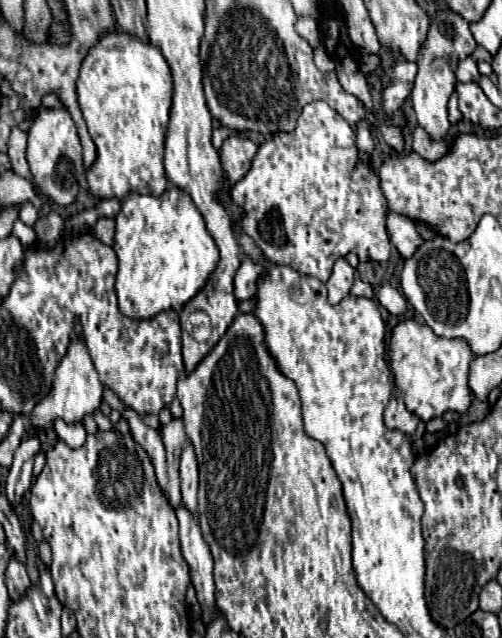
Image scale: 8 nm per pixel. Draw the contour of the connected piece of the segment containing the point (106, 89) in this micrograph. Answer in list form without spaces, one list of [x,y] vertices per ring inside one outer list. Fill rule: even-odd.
[[[119,30],[103,34],[99,42],[91,46],[87,58],[83,60],[81,74],[77,80],[77,100],[87,130],[97,146],[97,158],[93,166],[87,170],[89,190],[95,196],[101,198],[115,196],[123,200],[129,192],[159,196],[167,188],[167,178],[163,168],[163,144],[171,108],[171,90],[173,90],[171,70],[157,46],[151,46],[149,42],[143,42]]]

